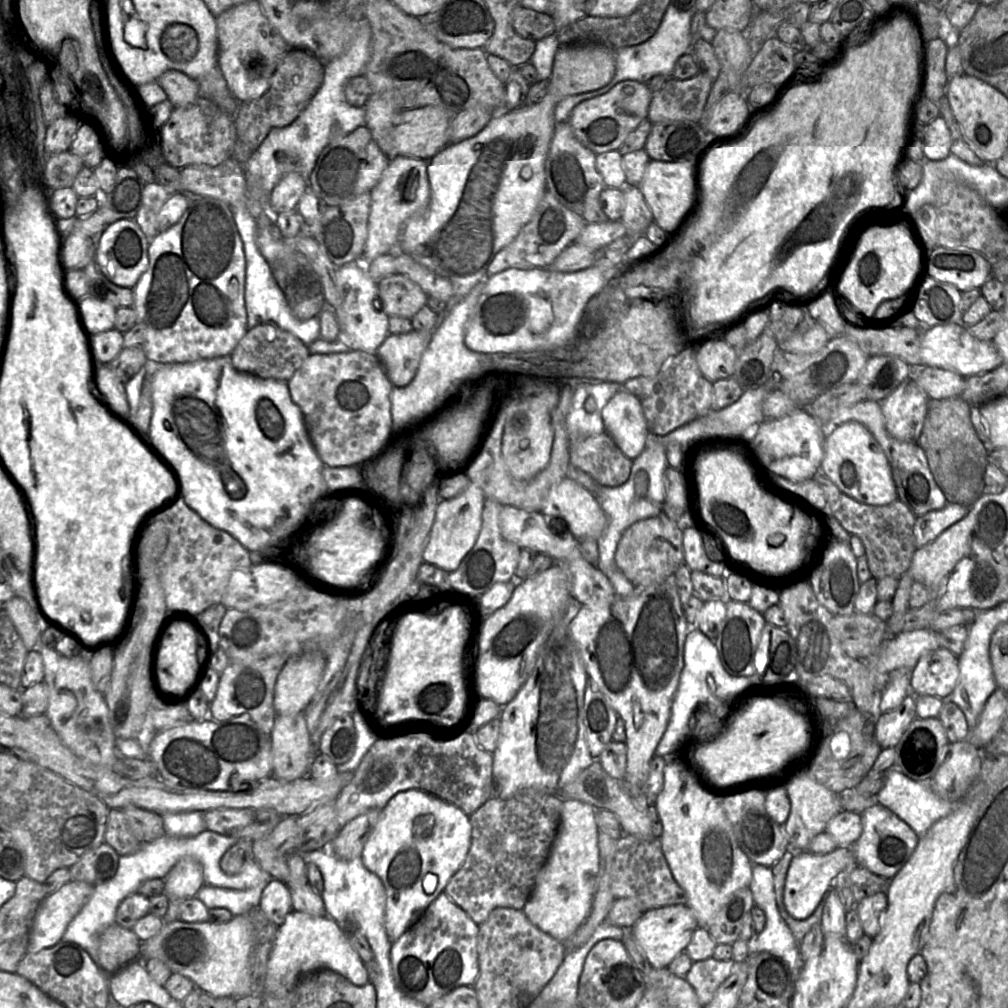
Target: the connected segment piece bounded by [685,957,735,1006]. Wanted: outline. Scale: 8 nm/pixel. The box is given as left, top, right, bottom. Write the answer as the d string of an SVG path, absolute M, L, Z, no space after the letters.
M714 957L693 962L685 978L702 1006L713 1000L717 989L731 975L734 967L734 960L721 961Z

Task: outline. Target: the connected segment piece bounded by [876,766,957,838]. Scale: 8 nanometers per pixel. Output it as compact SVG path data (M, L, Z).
M895 766L886 771L883 785L876 795L876 799L878 803L904 820L919 838L925 835L937 820L952 812L957 803L939 797L929 788L928 782L912 780Z

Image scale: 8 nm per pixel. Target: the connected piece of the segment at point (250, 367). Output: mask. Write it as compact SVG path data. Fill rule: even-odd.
M263 323L248 329L229 357L233 367L240 372L287 382L308 355L308 347L296 336L274 324Z

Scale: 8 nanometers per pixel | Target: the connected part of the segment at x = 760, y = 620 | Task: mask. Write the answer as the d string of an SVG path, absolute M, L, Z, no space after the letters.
M730 600L726 603L726 616L714 640L724 669L734 676L751 677L757 673L755 656L761 632L766 625L762 613L748 603Z

